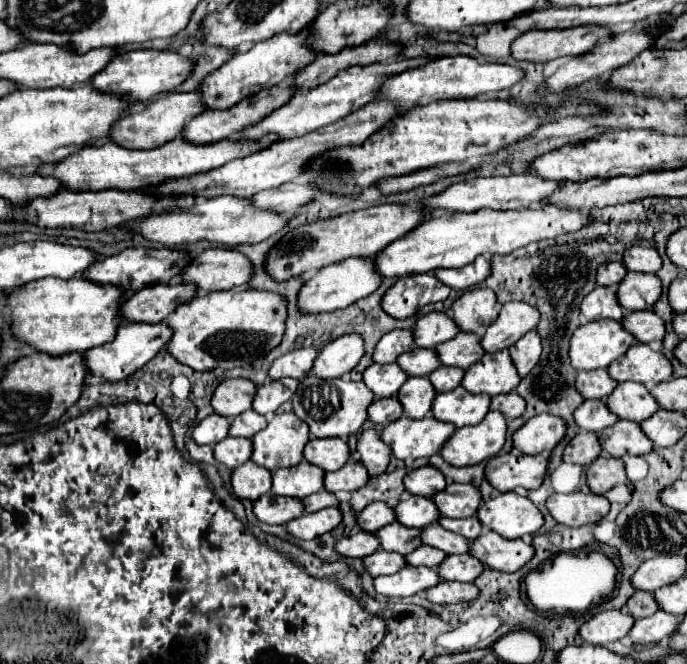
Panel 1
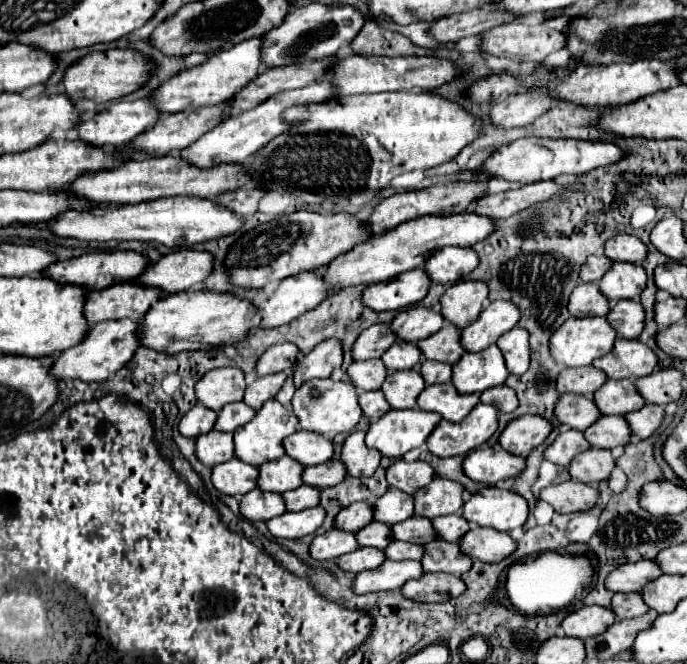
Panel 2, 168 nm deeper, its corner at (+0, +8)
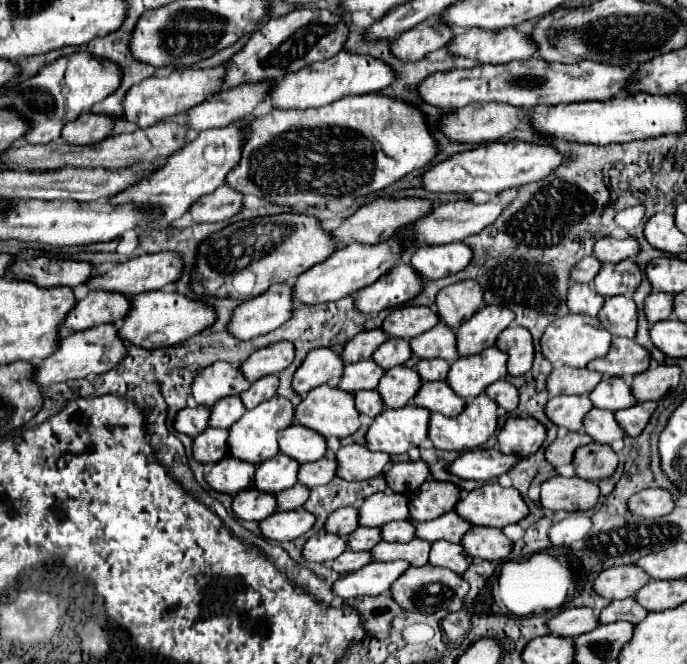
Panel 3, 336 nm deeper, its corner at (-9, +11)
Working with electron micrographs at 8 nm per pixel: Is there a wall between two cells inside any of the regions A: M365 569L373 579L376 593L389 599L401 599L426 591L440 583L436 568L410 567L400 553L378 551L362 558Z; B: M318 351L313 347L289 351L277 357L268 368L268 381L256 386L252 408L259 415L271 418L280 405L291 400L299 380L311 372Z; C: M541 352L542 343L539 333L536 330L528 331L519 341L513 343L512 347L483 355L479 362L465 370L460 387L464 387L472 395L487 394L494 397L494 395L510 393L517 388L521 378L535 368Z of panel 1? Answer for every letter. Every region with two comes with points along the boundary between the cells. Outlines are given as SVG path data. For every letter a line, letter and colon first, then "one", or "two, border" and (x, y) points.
A: two, border (408, 566), (404, 566), (393, 574), (374, 577)
B: two, border (268, 380), (284, 376), (290, 376), (298, 380)
C: two, border (508, 349), (514, 369), (521, 377)

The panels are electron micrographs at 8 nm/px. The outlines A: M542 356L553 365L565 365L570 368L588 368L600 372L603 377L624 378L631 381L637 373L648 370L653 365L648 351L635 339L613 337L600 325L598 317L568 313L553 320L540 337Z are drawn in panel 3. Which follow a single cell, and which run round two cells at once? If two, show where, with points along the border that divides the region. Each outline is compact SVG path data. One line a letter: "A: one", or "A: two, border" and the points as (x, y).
A: two, border (613, 337), (610, 340), (607, 352), (590, 360), (584, 366)

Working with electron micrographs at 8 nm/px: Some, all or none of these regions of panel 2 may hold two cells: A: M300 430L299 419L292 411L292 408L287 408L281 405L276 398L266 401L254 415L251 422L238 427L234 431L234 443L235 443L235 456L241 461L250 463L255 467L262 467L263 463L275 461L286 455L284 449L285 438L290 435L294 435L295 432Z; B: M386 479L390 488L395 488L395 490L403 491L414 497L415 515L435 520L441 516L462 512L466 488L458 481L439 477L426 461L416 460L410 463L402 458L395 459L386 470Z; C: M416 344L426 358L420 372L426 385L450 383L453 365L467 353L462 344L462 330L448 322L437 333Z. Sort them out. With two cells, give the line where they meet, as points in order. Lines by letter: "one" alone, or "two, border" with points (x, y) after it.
A: one
B: two, border (436, 474), (428, 483), (412, 495)
C: two, border (426, 360), (448, 362), (452, 366)

